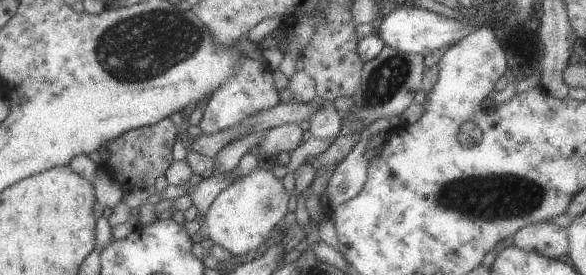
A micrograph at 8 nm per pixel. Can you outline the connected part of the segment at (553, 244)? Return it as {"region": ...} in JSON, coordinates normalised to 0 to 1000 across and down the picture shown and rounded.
{"region":[[[910,811],[889,825],[872,858],[875,895],[894,913],[913,913],[933,938],[968,927],[971,876],[964,825],[942,811]]]}

